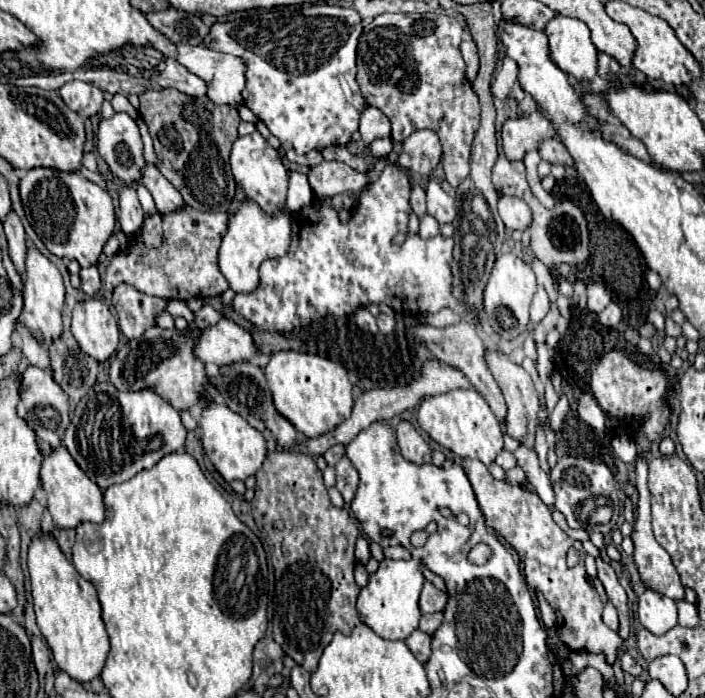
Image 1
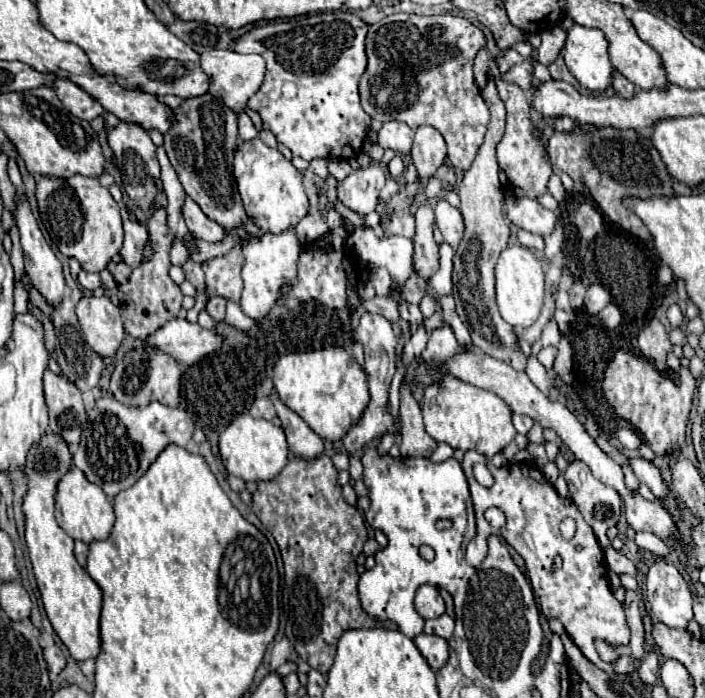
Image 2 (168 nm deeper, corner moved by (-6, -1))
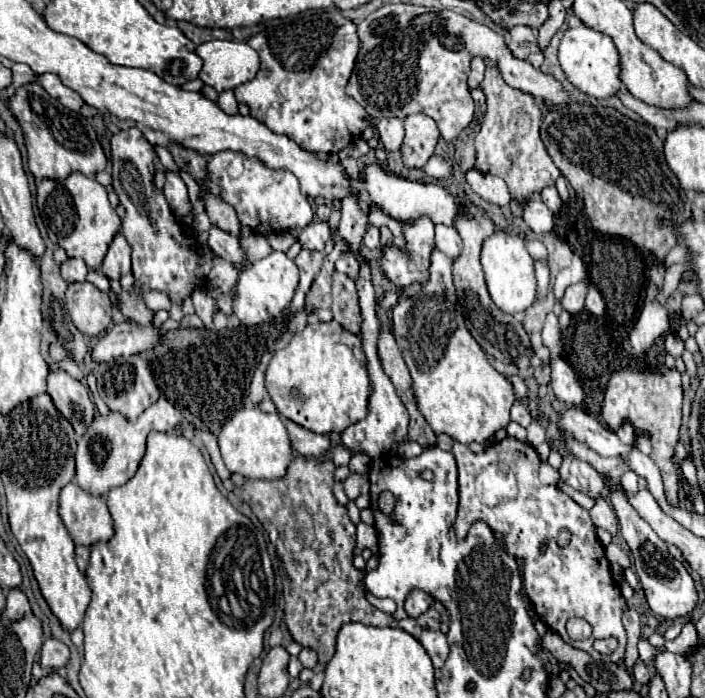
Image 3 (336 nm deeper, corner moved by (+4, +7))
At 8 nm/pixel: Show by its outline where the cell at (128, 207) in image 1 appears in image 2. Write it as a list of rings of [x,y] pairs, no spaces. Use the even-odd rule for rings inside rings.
[[[123,220],[124,241],[121,248],[123,262],[127,262],[131,268],[137,268],[141,264],[141,250],[147,242],[147,226],[137,220]]]

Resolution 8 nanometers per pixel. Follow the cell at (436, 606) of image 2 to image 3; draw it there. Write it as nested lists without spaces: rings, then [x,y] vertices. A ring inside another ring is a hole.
[[[413,590],[407,600],[405,600],[405,612],[409,614],[409,618],[417,618],[423,612],[429,610],[429,606],[433,604],[433,598],[421,590]]]

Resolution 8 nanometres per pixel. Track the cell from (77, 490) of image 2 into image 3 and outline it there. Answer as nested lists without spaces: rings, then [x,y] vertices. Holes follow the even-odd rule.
[[[77,482],[61,490],[59,512],[75,544],[93,546],[113,538],[113,518],[105,500],[87,494]]]

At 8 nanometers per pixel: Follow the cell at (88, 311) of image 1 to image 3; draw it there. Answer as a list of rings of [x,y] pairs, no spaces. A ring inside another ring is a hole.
[[[73,282],[67,288],[67,310],[79,332],[99,336],[111,322],[111,300],[91,282]]]

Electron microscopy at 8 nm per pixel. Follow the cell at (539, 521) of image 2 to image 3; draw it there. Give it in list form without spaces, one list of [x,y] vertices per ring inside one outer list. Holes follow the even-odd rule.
[[[503,438],[501,442],[485,448],[483,454],[473,454],[465,444],[455,442],[453,446],[453,454],[457,460],[457,468],[459,468],[459,512],[457,512],[457,522],[455,522],[455,532],[459,538],[465,538],[469,526],[475,520],[485,520],[493,532],[499,532],[503,536],[503,542],[509,550],[509,554],[513,558],[523,560],[523,586],[527,596],[531,598],[535,612],[539,614],[539,618],[545,622],[545,626],[553,632],[557,632],[567,644],[571,644],[573,648],[581,648],[585,652],[589,652],[595,660],[601,662],[619,662],[623,660],[625,654],[625,628],[623,628],[623,612],[625,612],[625,600],[621,596],[621,590],[617,586],[617,582],[613,580],[611,574],[611,564],[605,558],[605,550],[601,546],[601,542],[597,540],[595,532],[593,532],[593,522],[589,518],[589,512],[585,512],[575,500],[571,500],[567,494],[563,494],[557,486],[543,486],[539,482],[537,470],[541,464],[539,454],[535,452],[535,448],[527,442],[521,442],[517,438]],[[481,470],[497,470],[501,472],[499,476],[487,478],[483,484],[477,482],[479,472]],[[561,530],[569,530],[571,532],[571,540],[567,546],[559,546],[557,544],[557,534]],[[543,540],[549,540],[549,546],[545,552],[539,550],[539,544]],[[569,618],[585,618],[591,626],[593,626],[593,634],[591,638],[583,640],[583,642],[573,642],[567,632],[565,632],[565,624]],[[615,636],[619,640],[619,648],[609,654],[603,656],[593,648],[593,642],[597,638],[609,638]]]

